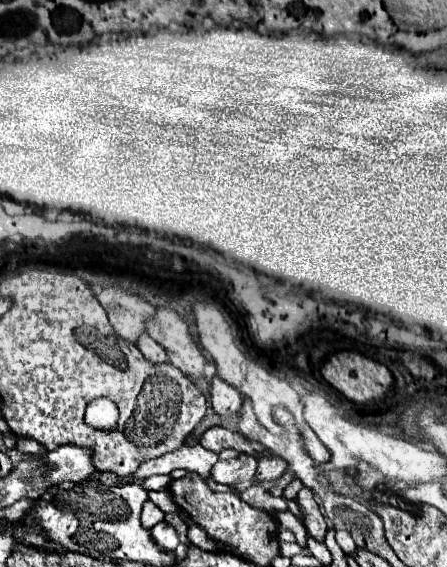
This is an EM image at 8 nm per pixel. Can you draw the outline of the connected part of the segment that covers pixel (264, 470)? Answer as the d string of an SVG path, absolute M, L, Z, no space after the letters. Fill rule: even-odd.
M265 458L265 460L259 460L255 476L257 476L259 480L273 480L273 478L281 476L285 470L287 470L285 462L273 460L273 458Z

